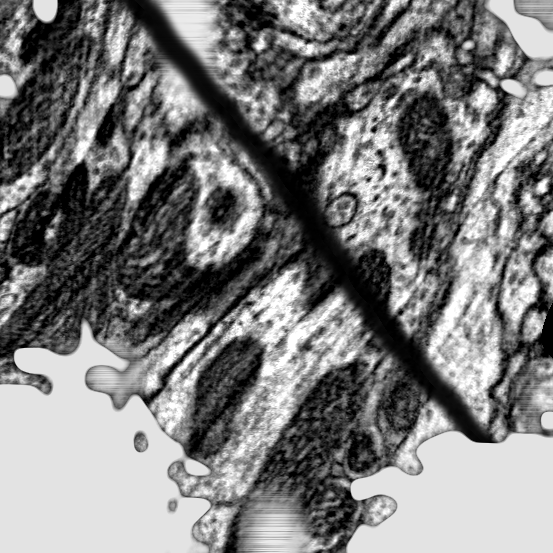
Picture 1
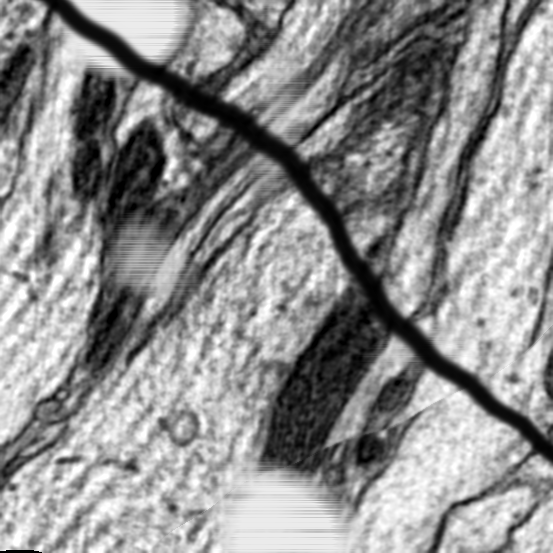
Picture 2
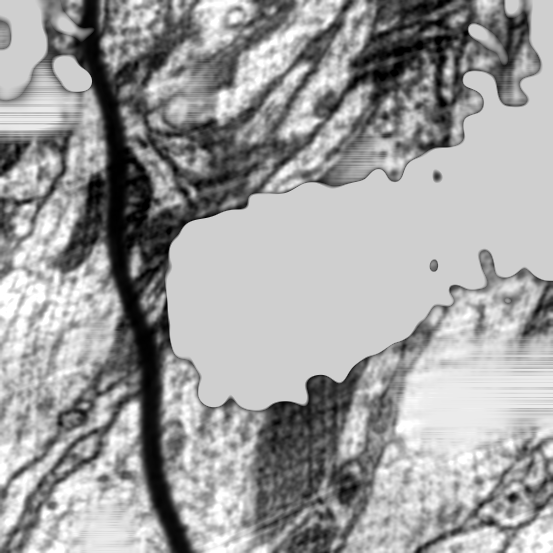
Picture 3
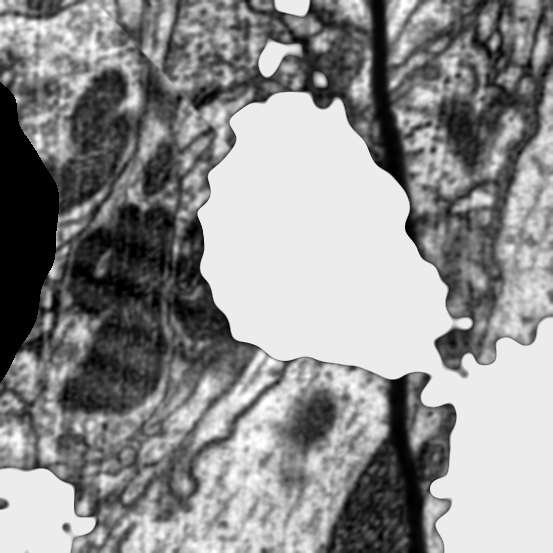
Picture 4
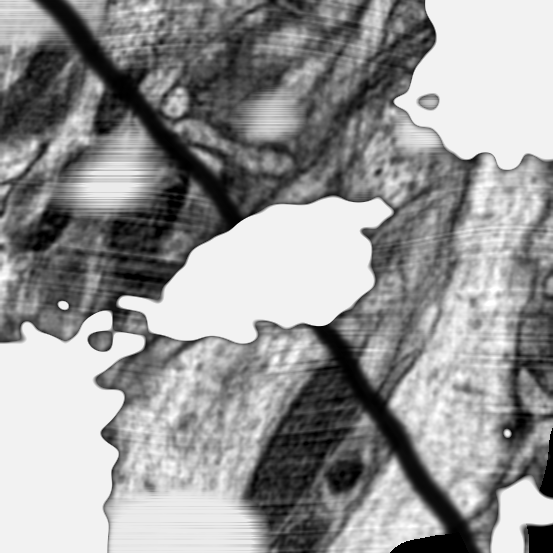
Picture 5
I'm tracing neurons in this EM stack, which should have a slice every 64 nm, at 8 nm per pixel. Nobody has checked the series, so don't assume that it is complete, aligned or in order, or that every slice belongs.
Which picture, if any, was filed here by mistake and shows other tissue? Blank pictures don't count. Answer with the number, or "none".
none

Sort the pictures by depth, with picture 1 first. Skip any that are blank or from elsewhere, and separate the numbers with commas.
1, 4, 5, 3, 2

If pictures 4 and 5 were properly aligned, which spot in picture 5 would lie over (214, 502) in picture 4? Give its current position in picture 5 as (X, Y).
(143, 468)

